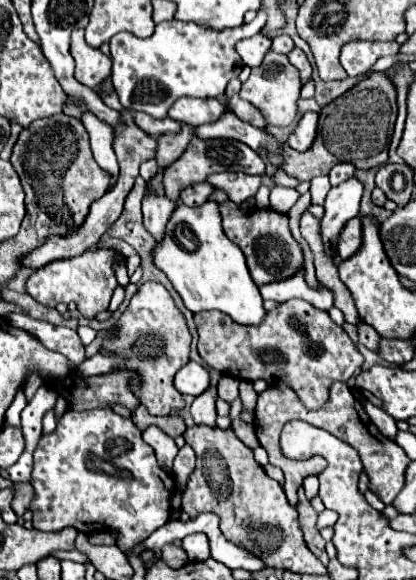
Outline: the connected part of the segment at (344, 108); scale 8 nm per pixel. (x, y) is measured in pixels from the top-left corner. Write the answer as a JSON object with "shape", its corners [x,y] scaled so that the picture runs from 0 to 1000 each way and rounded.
{"shape":[[[935,124],[887,128],[877,138],[858,141],[858,148],[844,152],[834,162],[781,183],[767,200],[767,228],[757,248],[738,262],[714,262],[695,252],[680,255],[680,293],[719,310],[748,310],[757,303],[791,300],[791,293],[815,279],[844,279],[873,293],[925,283],[935,241],[954,203],[950,152],[930,128]]]}

